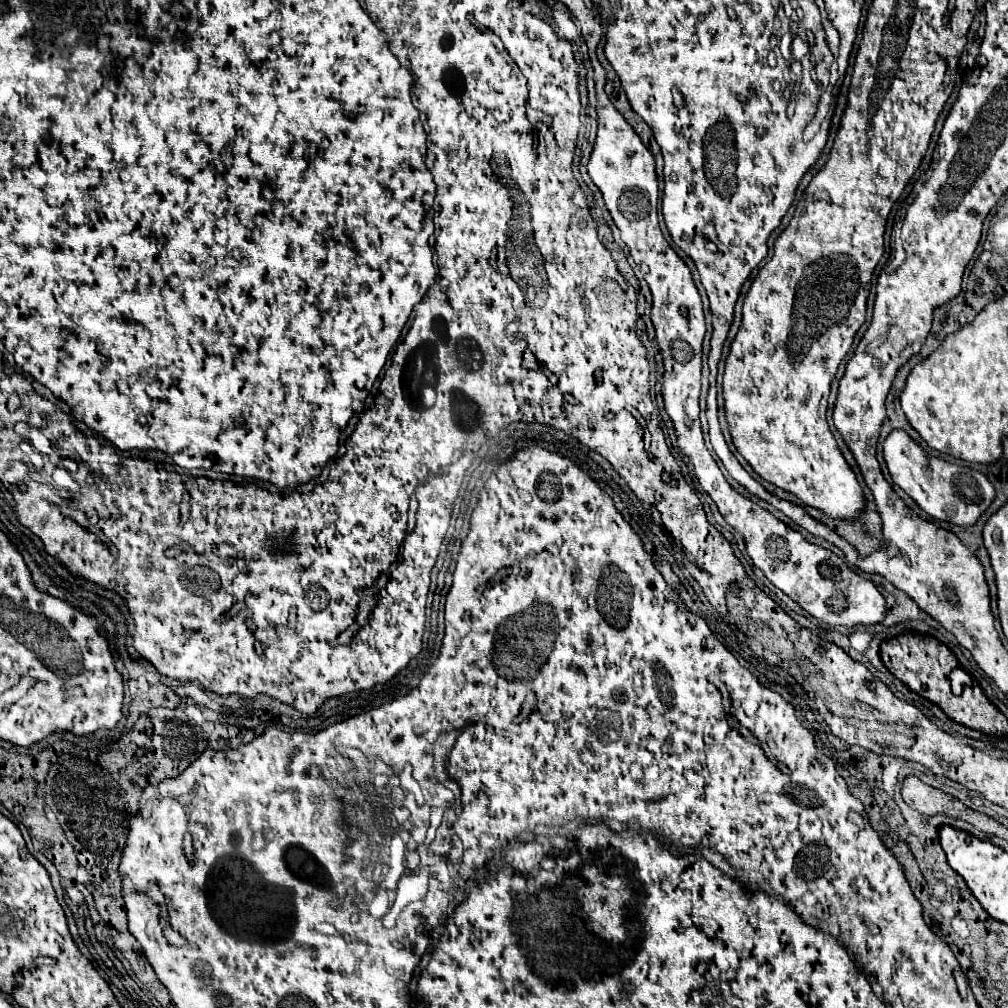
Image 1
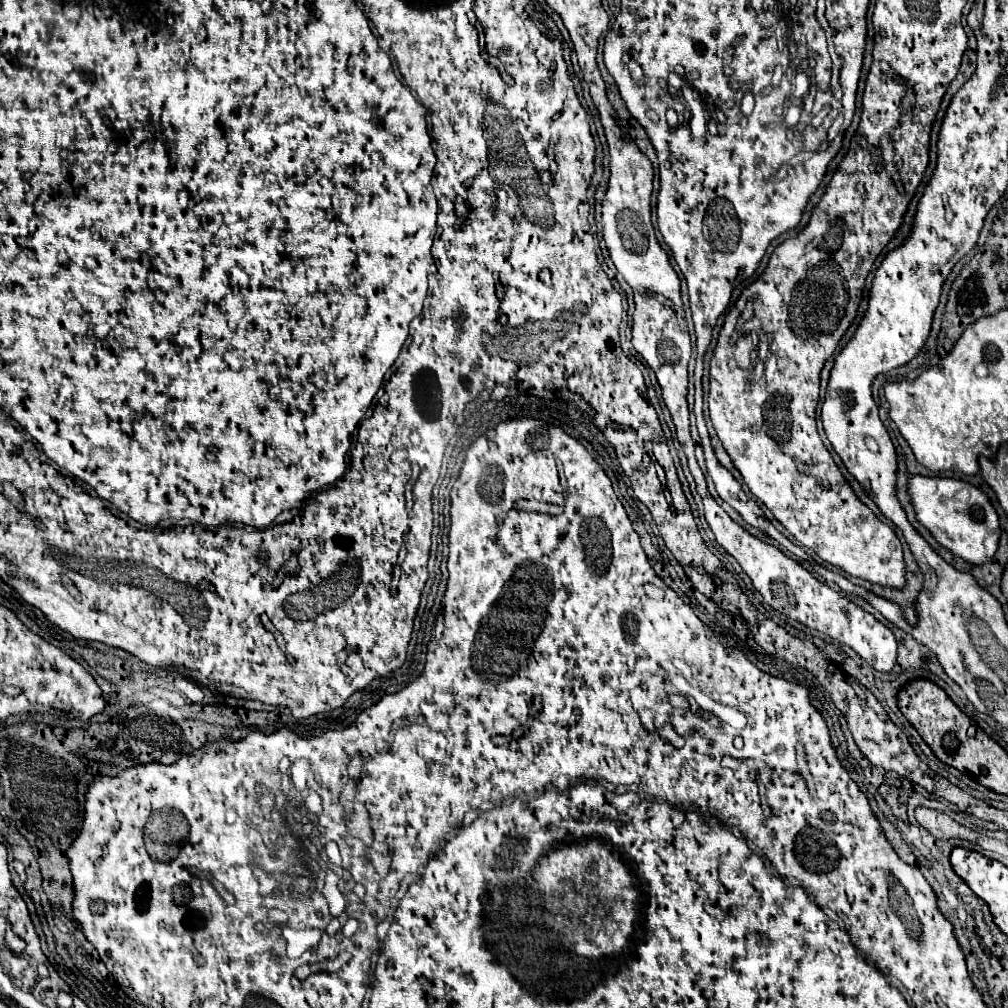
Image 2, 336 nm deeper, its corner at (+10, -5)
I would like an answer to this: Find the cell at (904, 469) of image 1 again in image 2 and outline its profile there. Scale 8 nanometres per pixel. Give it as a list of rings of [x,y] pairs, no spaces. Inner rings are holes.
[[[915,475],[909,479],[909,495],[917,511],[917,519],[933,533],[937,543],[971,565],[985,565],[993,561],[1001,531],[997,513],[981,489],[959,479]]]

